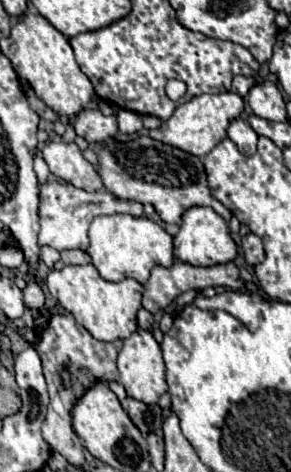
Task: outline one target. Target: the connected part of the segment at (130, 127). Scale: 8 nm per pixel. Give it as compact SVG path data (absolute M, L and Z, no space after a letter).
M120 110L118 112L118 128L124 134L138 134L144 128L142 116L138 112L132 112L132 110Z

